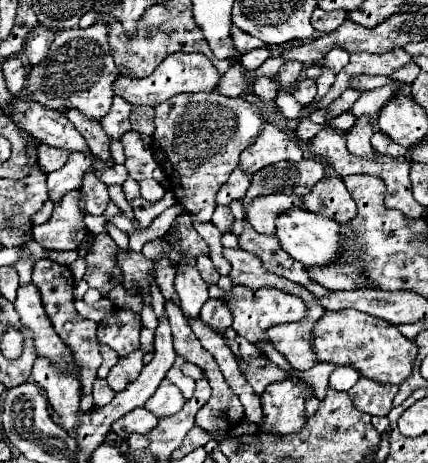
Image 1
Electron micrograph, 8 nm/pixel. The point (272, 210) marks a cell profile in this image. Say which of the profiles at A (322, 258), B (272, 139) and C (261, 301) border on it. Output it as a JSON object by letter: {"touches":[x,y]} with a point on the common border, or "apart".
{"A":{"touches":[285,212]},"B":"apart","C":"apart"}

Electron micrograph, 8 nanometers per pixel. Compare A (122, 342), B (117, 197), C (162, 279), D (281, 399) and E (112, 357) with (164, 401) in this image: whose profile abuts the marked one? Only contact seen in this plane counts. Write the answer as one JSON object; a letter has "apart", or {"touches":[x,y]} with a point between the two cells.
{"A":"apart","B":"apart","C":"apart","D":"apart","E":"apart"}

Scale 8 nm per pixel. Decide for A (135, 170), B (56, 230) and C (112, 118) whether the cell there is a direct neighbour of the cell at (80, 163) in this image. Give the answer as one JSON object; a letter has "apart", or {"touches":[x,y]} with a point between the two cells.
{"A":"apart","B":{"touches":[65,194]},"C":"apart"}

